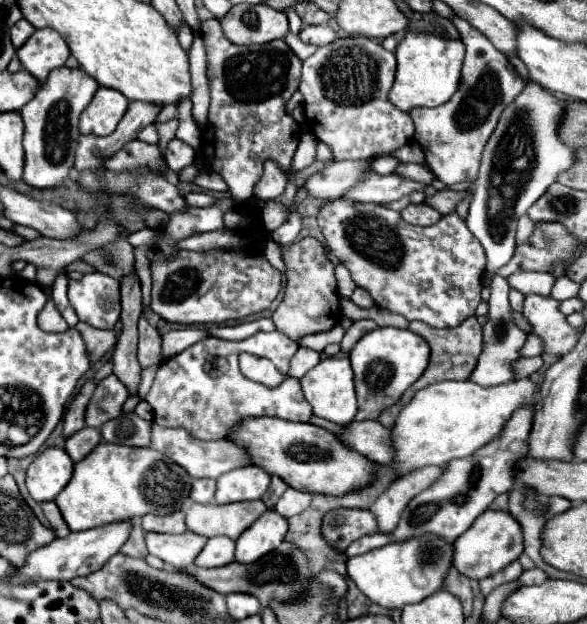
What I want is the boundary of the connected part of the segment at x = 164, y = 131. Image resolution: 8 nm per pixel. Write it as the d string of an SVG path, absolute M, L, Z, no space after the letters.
M171 119L171 121L167 121L167 123L153 123L153 125L155 125L157 133L159 133L159 143L157 143L157 147L159 147L159 151L161 151L161 157L164 157L167 143L175 137L175 131L177 131L179 121L177 121L177 119Z

